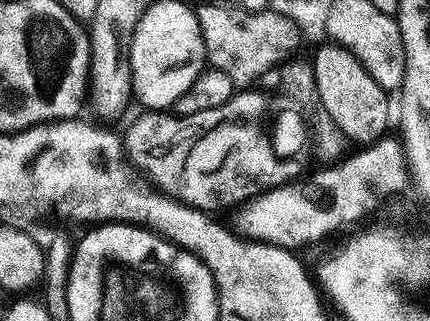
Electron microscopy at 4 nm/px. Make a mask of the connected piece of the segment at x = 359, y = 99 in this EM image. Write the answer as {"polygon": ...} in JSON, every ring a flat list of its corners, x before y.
{"polygon":[[323,42,323,45,315,52,313,67,316,78,317,94,319,95,318,107,325,113,326,119,331,120,339,128,348,141,351,140,355,146,373,145,376,140,380,140,388,131,387,115,392,115,393,108,387,105,389,94,349,54,347,50,340,47,339,44]]}

